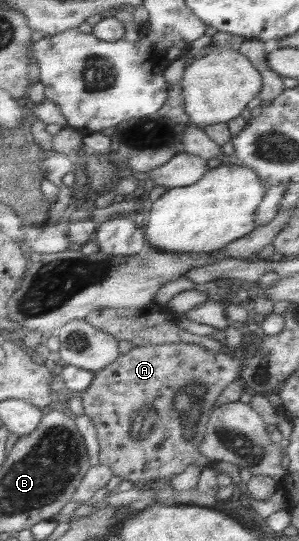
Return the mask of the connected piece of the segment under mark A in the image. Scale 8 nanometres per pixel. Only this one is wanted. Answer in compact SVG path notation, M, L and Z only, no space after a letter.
M168 343L141 347L135 346L130 352L122 353L115 363L108 365L103 370L98 370L95 374L94 382L91 383L91 386L86 391L81 391L80 395L84 412L91 418L96 430L97 440L99 441L99 464L108 466L113 476L121 476L123 480L130 480L130 482L135 483L138 489L142 490L155 490L156 488L170 485L172 478L177 474L182 474L190 464L197 466L200 471L207 467L212 467L213 462L199 451L199 446L204 436L206 436L207 422L215 406L216 399L228 384L238 380L242 372L237 356L238 354L228 355L225 350L220 353L214 353L211 349L206 349L200 344Z

